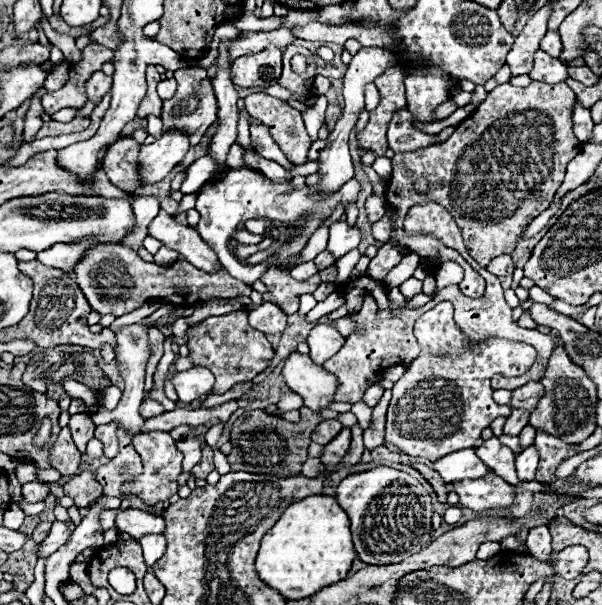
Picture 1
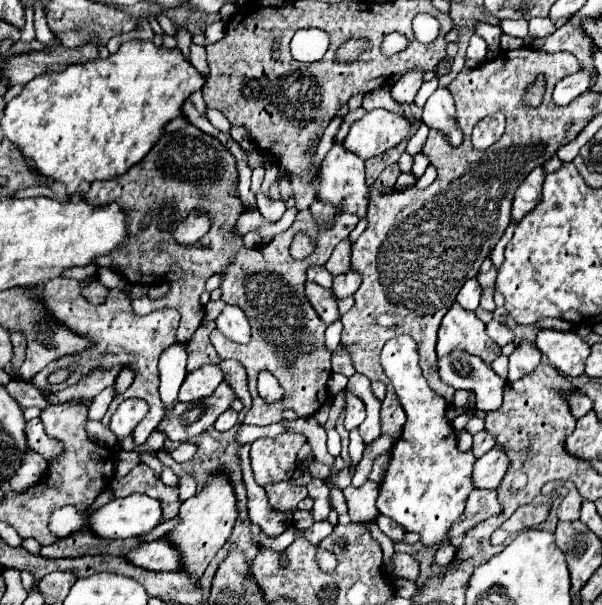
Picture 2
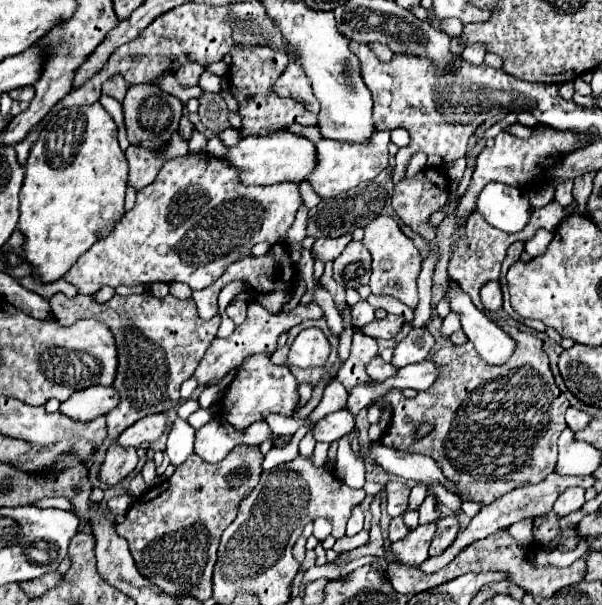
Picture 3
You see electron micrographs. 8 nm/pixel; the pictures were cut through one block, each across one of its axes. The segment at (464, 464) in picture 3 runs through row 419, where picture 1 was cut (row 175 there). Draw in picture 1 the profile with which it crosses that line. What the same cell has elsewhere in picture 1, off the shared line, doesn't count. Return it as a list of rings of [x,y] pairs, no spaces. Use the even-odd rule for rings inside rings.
[[[532,80],[530,86],[516,87],[512,84],[500,84],[492,92],[488,92],[486,100],[478,106],[478,110],[466,118],[456,132],[442,144],[434,144],[416,152],[398,152],[392,158],[392,176],[386,186],[388,206],[398,210],[396,230],[404,222],[406,212],[412,204],[418,204],[426,196],[444,204],[456,218],[462,228],[462,236],[470,254],[484,266],[500,254],[510,254],[520,238],[520,232],[534,220],[540,212],[544,212],[560,188],[566,172],[566,164],[580,154],[582,144],[572,134],[572,104],[576,96],[568,88],[566,82],[546,84]],[[420,178],[428,180],[426,194],[418,194],[412,190],[412,184]]]

